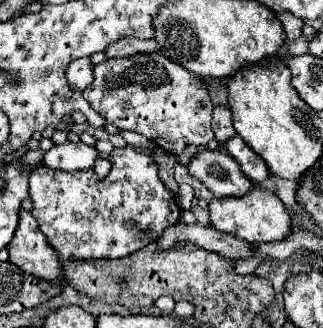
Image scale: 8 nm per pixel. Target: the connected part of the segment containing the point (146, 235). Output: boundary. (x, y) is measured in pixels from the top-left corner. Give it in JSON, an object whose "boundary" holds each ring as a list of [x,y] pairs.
{"boundary":[[[132,146],[118,148],[118,162],[114,162],[114,170],[106,178],[98,178],[92,168],[82,172],[60,172],[46,166],[36,166],[30,174],[30,198],[34,200],[34,218],[38,220],[46,242],[58,252],[58,258],[64,262],[124,258],[150,244],[150,240],[156,240],[162,230],[170,226],[170,220],[172,224],[178,222],[182,212],[174,204],[172,192],[160,182],[156,162]]]}

